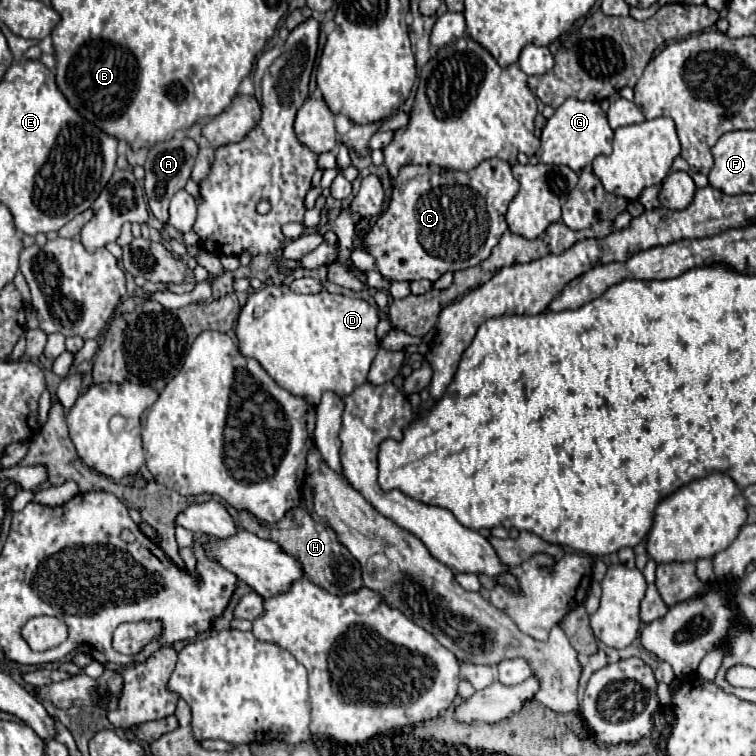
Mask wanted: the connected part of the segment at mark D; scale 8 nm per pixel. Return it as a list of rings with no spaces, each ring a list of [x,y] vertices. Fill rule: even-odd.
[[[287,284],[265,286],[253,292],[241,308],[235,332],[239,340],[239,352],[247,358],[255,358],[265,372],[293,396],[305,398],[311,406],[317,406],[321,394],[331,390],[339,396],[351,394],[357,386],[367,382],[369,366],[379,350],[375,326],[379,312],[365,300],[347,298],[341,294],[297,294]]]

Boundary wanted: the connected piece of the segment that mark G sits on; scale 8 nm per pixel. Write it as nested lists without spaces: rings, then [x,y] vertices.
[[[567,98],[555,114],[547,120],[543,134],[541,134],[541,152],[539,160],[545,164],[565,164],[575,172],[581,172],[589,166],[595,156],[609,154],[613,142],[613,130],[607,124],[607,116],[597,102]]]

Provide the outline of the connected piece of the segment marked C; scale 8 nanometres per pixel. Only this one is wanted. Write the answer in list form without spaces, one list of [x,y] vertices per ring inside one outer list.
[[[499,158],[483,160],[479,166],[475,166],[469,172],[447,170],[435,164],[403,166],[399,176],[393,182],[389,206],[361,236],[361,246],[365,248],[365,252],[369,252],[375,258],[377,272],[387,282],[403,282],[403,280],[435,282],[445,272],[459,272],[477,266],[485,258],[489,258],[491,250],[497,246],[497,242],[509,228],[505,214],[517,190],[519,190],[519,182],[513,178],[511,166]]]

